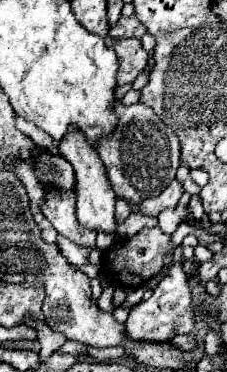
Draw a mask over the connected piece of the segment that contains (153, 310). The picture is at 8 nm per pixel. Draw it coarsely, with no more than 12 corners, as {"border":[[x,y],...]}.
{"border":[[175,262],[125,326],[131,340],[169,342],[195,328],[189,276]]}

